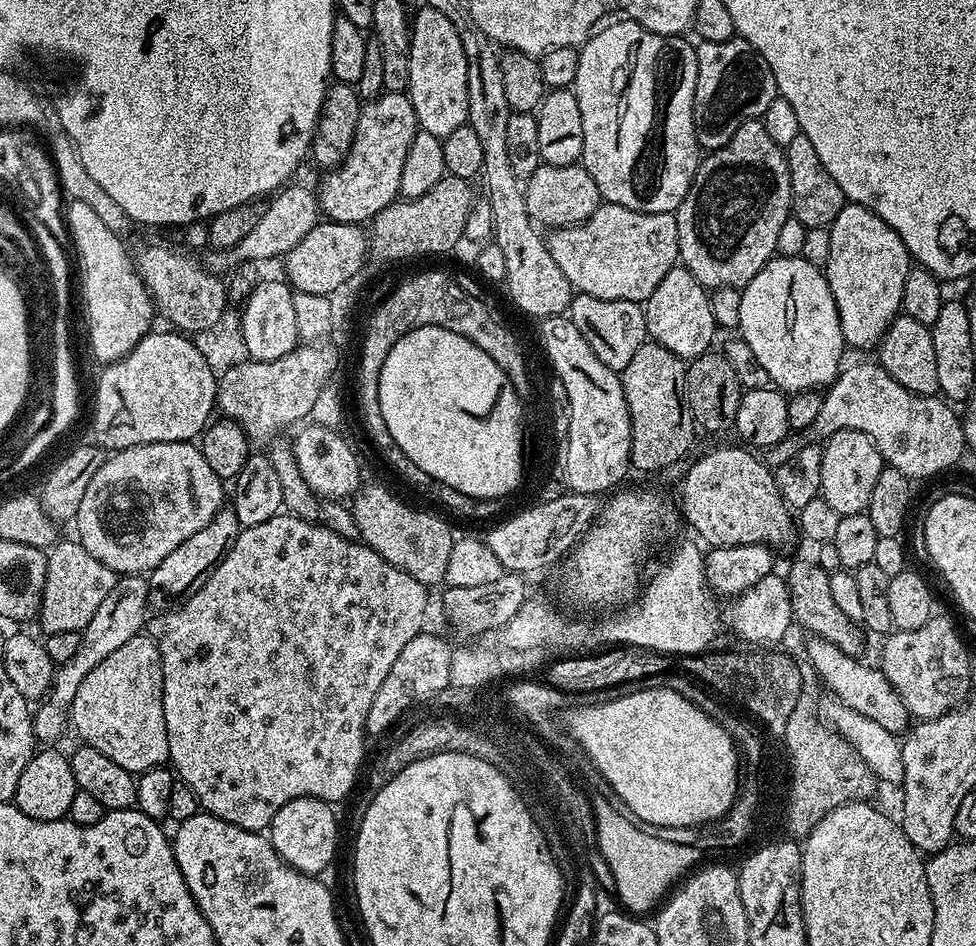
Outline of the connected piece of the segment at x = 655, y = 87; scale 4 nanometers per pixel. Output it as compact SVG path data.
M620 18L617 21L617 24L605 23L599 30L593 32L592 37L580 48L574 91L578 98L578 110L582 110L582 165L589 172L590 177L594 178L594 183L600 191L601 201L626 206L630 210L638 210L639 212L675 213L676 207L682 202L682 198L686 198L686 190L690 190L696 167L700 165L702 159L696 143L694 118L692 117L694 86L698 78L696 50L691 43L688 45L684 41L683 35L663 36L657 32L646 30L638 22L627 18Z

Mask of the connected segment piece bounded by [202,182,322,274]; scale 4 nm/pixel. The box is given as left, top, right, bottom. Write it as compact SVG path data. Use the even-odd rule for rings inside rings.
M289 183L267 201L268 208L266 204L261 211L258 226L254 226L254 230L250 230L250 234L246 234L246 238L242 238L238 246L209 251L202 260L204 267L210 272L224 274L233 266L247 260L264 262L274 259L275 256L283 258L288 255L289 250L298 246L298 242L302 242L302 238L306 238L306 234L310 234L310 230L314 230L314 226L321 223L322 213L317 193L296 183Z

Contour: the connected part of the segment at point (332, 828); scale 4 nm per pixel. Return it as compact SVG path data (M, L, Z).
M294 798L294 802L286 802L278 814L274 814L270 825L270 839L274 850L299 872L308 876L319 877L332 864L336 856L336 839L340 836L340 828L336 825L336 812L331 803L318 798Z

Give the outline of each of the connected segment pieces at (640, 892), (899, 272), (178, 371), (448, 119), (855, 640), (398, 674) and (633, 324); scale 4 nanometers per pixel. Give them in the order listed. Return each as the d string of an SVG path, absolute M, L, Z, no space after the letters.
M588 770L582 779L582 787L588 793L592 817L596 823L595 851L606 858L610 874L614 874L615 899L620 899L629 913L651 913L701 863L699 860L706 852L705 844L701 840L673 842L637 827L639 819L617 800L610 782L606 782L600 772Z
M845 203L828 228L830 258L826 275L838 306L842 338L849 349L875 349L893 320L901 315L902 290L910 271L910 257L902 238L878 214L860 204Z
M167 331L149 332L140 339L138 346L134 346L134 350L130 350L130 354L115 364L103 365L104 373L96 384L96 413L92 416L92 432L96 435L94 440L99 447L115 453L146 443L192 442L213 419L218 376L211 372L195 342L179 331Z
M421 6L411 17L410 27L410 78L406 95L416 111L419 131L445 138L468 122L466 50L462 50L462 38L450 26L450 18L438 14L438 10Z
M808 558L794 561L789 566L788 572L786 571L786 579L792 603L793 621L797 625L801 624L808 634L832 642L834 646L838 646L838 650L846 654L859 657L860 651L864 648L865 633L858 627L857 621L846 618L846 614L842 614L842 609L834 602L834 598L830 598L829 573L825 572L815 559Z
M422 630L414 638L410 638L408 645L398 653L398 659L390 674L382 682L378 694L374 694L374 702L370 706L370 714L366 714L367 735L369 737L383 737L392 725L399 720L398 712L404 705L411 704L412 700L420 696L430 697L437 688L447 691L450 686L450 664L453 645L448 645L440 636L435 636L429 630Z
M585 292L573 295L572 304L566 313L568 319L578 326L582 338L590 342L590 350L598 354L599 360L606 362L618 374L634 358L638 346L642 346L649 339L644 309L640 304L625 300L611 300L610 298L594 298Z

